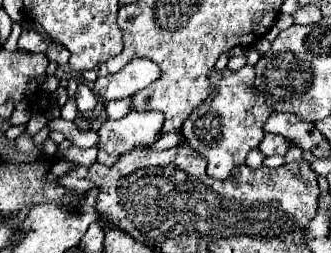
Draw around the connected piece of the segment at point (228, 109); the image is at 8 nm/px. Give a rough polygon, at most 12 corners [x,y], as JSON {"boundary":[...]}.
{"boundary":[[254,67],[210,73],[184,125],[208,177],[234,179],[274,113]]}

